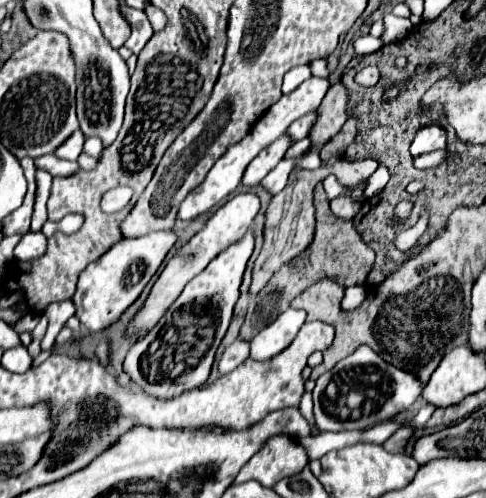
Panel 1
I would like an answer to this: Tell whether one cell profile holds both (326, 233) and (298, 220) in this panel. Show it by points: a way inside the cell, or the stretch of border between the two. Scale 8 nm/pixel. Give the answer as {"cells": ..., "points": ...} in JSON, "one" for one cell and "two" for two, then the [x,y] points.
{"cells":"two","points":[[261,291],[269,283],[276,271],[287,264],[287,262],[294,260],[301,252],[304,252],[313,241],[316,230],[315,188]]}

